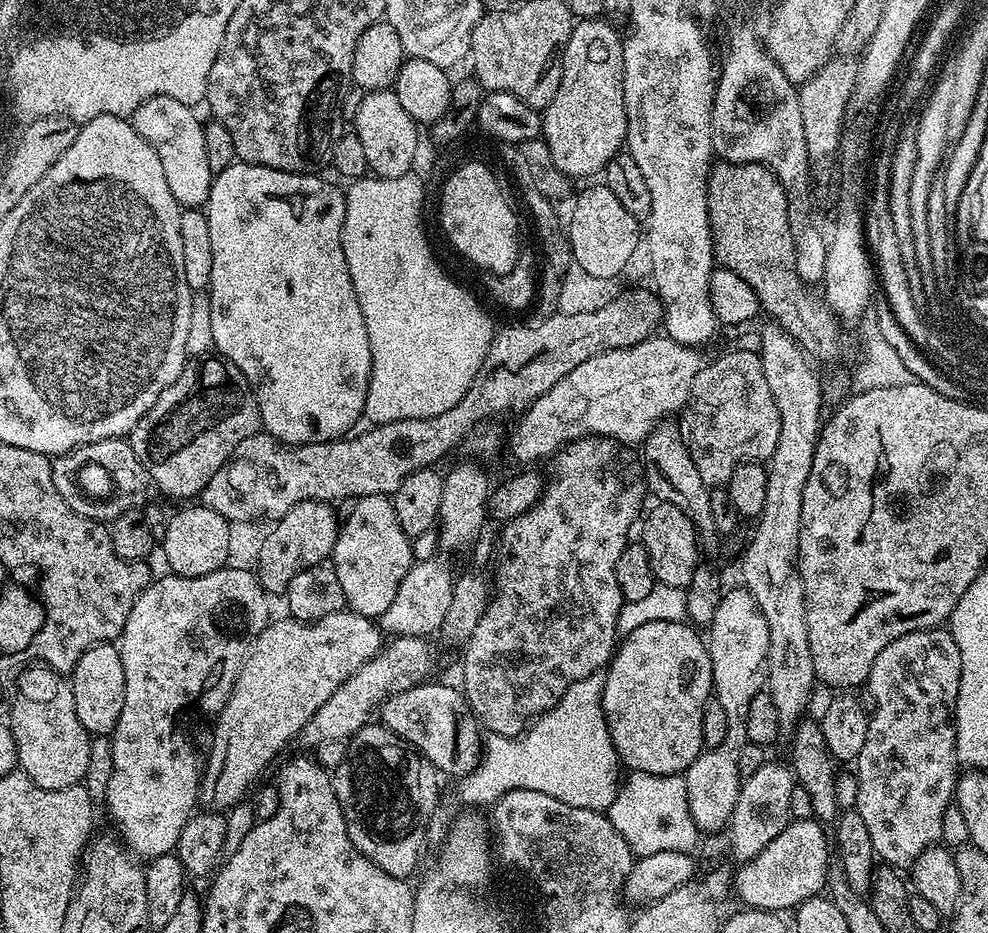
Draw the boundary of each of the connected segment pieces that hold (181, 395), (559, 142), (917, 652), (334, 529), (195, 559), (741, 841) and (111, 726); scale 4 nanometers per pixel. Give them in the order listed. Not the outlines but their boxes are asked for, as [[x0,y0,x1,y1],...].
[[130,354,261,502],[542,18,628,178],[854,627,962,870],[254,500,341,597],[162,506,232,576],[730,762,794,862],[70,642,126,737]]

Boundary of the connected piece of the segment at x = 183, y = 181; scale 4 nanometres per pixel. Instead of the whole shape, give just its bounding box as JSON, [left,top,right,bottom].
[130,96,214,209]

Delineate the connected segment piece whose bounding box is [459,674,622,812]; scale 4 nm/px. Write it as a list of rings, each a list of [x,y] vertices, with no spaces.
[[[603,675],[587,676],[582,682],[574,682],[566,694],[543,716],[529,723],[526,731],[513,738],[489,735],[482,744],[482,755],[475,768],[459,781],[460,800],[464,806],[491,806],[510,790],[536,790],[558,798],[571,808],[585,808],[604,812],[614,802],[616,790],[621,783],[620,756],[612,744],[608,723],[602,710]]]

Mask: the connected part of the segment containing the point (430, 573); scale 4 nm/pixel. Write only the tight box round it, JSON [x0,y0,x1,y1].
[378,559,454,637]

